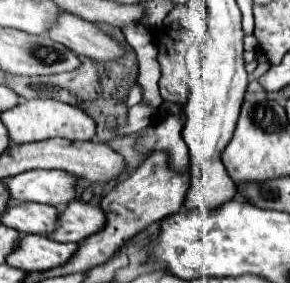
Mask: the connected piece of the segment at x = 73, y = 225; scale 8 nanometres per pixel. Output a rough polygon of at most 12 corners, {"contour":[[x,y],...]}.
{"contour":[[72,201],[50,239],[78,243],[106,225],[100,207]]}

